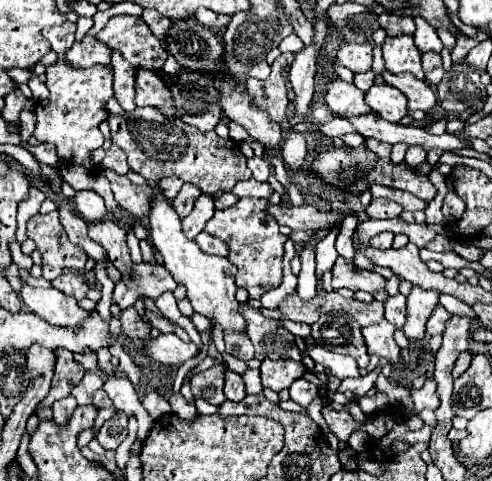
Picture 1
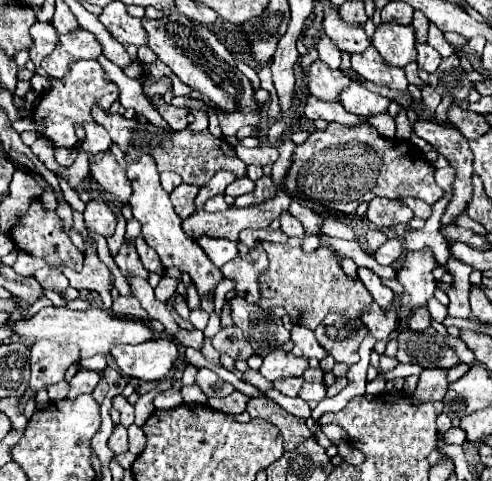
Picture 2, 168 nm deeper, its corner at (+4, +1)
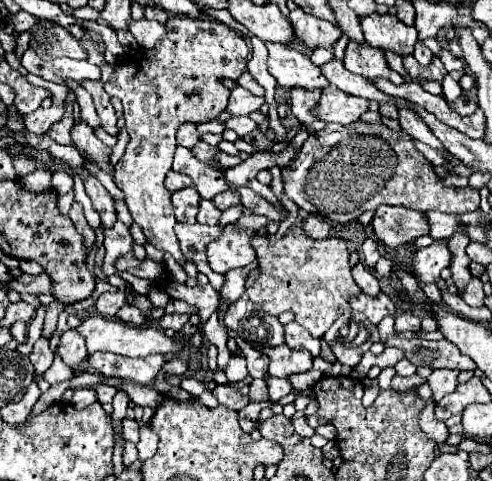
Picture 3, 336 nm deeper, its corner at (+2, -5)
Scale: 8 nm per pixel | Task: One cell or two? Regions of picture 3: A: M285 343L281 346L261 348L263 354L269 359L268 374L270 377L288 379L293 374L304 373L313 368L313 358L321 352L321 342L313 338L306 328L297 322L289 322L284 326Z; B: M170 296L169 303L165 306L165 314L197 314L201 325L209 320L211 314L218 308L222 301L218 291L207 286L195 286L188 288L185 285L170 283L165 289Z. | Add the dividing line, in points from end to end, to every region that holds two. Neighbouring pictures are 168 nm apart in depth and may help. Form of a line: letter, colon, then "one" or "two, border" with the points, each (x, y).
A: two, border (285, 345), (289, 345), (293, 349), (304, 348), (314, 356)
B: two, border (170, 298), (176, 297), (189, 303), (196, 309), (196, 313)

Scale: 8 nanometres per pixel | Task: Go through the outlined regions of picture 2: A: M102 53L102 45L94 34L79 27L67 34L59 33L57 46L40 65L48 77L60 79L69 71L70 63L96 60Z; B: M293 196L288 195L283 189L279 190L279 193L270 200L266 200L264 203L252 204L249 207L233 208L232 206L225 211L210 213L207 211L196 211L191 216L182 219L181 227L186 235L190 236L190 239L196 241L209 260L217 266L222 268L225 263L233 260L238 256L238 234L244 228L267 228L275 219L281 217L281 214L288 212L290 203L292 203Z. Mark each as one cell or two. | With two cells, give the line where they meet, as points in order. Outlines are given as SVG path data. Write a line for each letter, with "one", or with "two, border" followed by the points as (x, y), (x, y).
A: one
B: two, border (195, 240), (202, 235), (210, 238), (233, 238), (237, 240)

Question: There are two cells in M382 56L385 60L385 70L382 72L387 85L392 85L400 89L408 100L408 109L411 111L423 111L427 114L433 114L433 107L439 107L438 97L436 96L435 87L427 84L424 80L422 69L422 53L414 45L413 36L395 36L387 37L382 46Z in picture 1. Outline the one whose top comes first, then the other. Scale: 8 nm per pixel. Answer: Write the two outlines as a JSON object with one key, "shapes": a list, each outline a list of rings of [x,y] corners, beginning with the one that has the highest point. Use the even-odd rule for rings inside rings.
{"shapes":[[[[388,36],[382,49],[385,70],[389,73],[410,73],[416,79],[424,80],[422,53],[415,47],[413,36]]],[[[387,70],[382,72],[382,77],[385,79],[384,83],[405,94],[409,110],[433,114],[433,107],[439,107],[435,87],[428,85],[425,80],[416,79],[410,73],[392,74]]]]}

